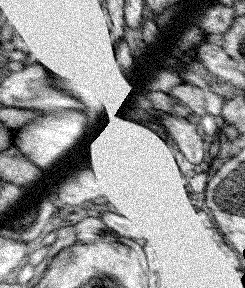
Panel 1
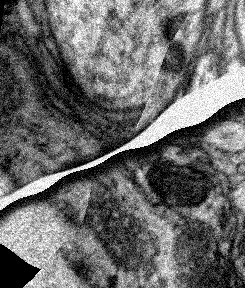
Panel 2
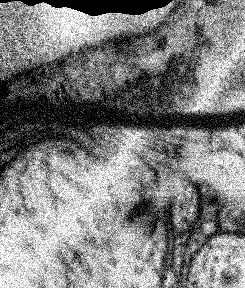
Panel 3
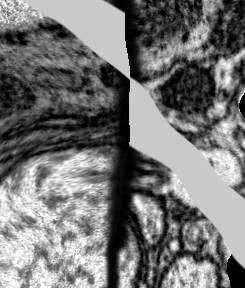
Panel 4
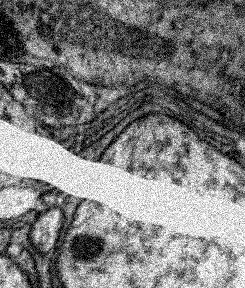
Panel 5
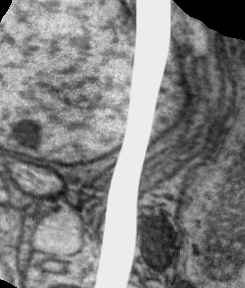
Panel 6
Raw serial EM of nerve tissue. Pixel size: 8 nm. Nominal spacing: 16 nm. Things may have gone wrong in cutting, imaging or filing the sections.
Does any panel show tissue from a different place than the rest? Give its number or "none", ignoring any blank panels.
1

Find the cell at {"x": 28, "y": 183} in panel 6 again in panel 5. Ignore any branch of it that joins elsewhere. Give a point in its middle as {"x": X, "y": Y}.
{"x": 45, "y": 233}

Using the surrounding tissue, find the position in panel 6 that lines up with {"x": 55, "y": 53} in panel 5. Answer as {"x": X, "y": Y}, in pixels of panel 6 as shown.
{"x": 192, "y": 249}

